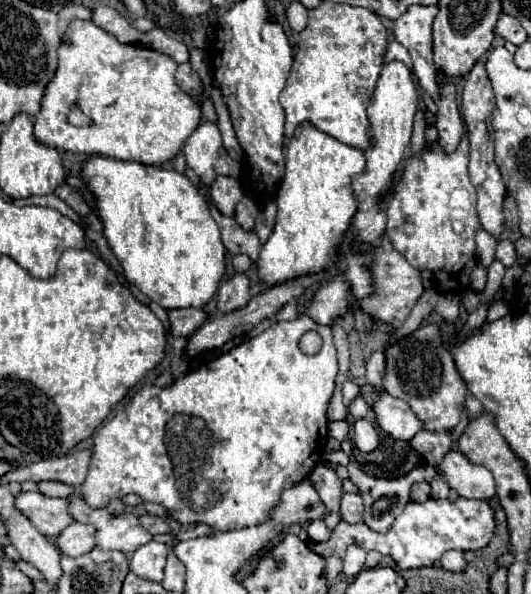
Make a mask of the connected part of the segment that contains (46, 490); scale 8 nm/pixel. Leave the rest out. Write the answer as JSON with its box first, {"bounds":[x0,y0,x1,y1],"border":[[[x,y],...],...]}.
{"bounds":[38,481,74,497],"border":[[[42,481],[42,483],[38,483],[38,487],[40,487],[40,493],[44,493],[48,497],[70,497],[74,493],[72,485],[58,483],[58,481]]]}

